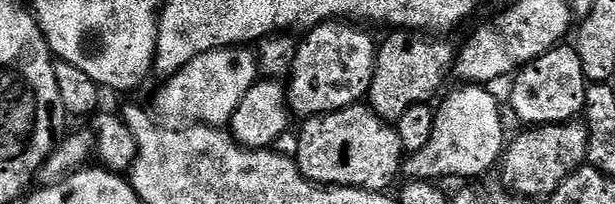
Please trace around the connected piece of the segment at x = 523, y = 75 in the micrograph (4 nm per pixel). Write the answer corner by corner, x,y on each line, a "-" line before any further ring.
558,45
512,76
509,107
526,128
546,127
556,123
572,123
584,112
590,84
583,73
576,46

